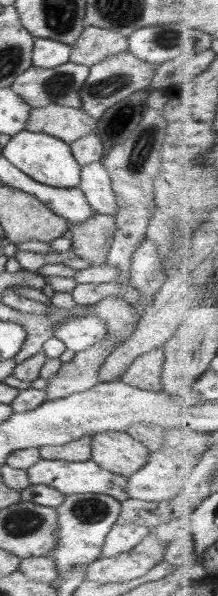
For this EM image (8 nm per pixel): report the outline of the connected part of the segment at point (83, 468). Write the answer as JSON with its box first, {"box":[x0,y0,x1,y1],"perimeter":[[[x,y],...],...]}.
{"box":[27,459,129,502],"perimeter":[[[39,459],[27,469],[28,478],[31,484],[45,484],[57,489],[63,495],[73,495],[78,493],[94,493],[111,495],[120,502],[129,498],[127,493],[128,477],[116,474],[112,471],[103,469],[99,464],[91,460],[67,461],[67,460],[47,460]]]}

